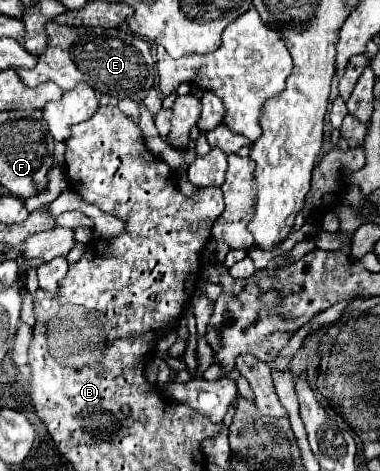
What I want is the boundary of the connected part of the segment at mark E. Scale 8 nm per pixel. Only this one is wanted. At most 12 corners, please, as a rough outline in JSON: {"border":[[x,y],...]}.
{"border":[[47,24],[27,86],[87,82],[141,102],[155,86],[149,42],[127,28]]}

